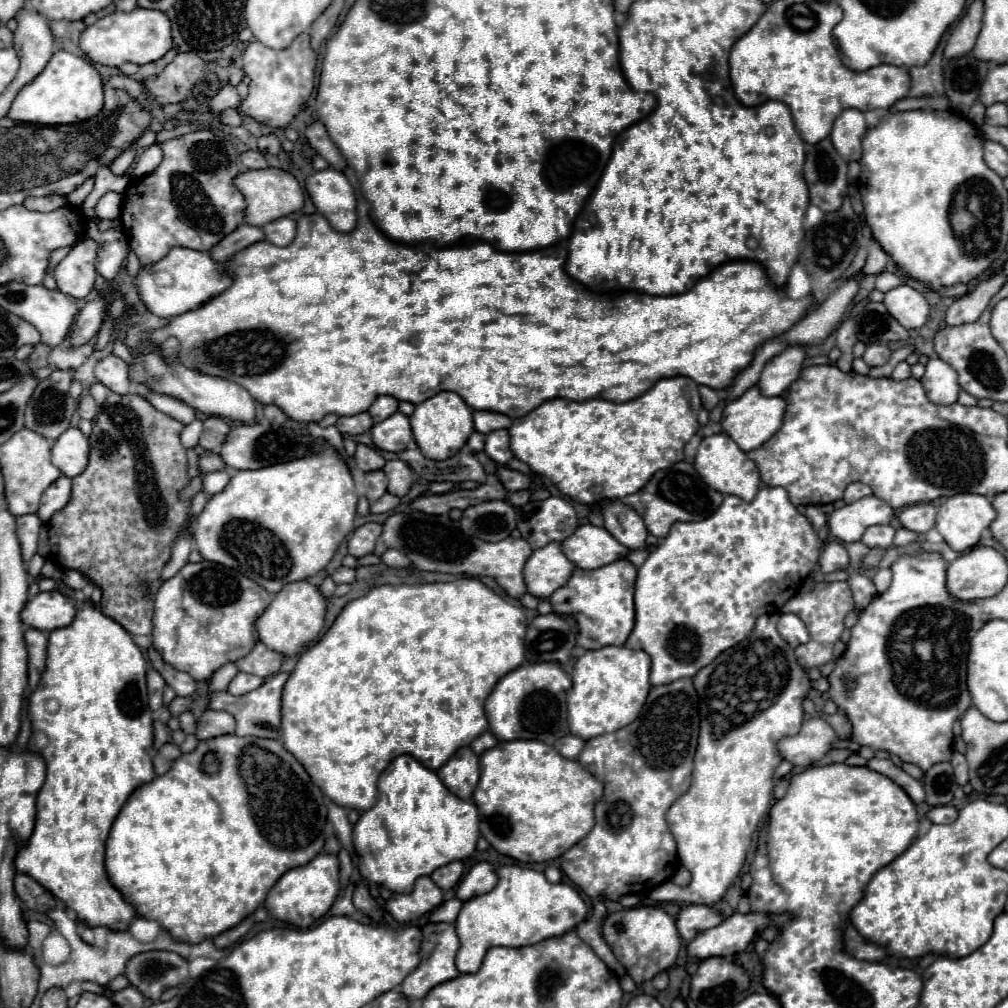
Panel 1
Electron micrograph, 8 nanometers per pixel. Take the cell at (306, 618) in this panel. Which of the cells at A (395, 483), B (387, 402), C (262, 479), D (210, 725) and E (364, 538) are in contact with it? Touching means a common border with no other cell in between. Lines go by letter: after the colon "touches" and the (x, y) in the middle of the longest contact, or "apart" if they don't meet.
A: apart
B: apart
C: touches (291, 582)
D: apart
E: apart

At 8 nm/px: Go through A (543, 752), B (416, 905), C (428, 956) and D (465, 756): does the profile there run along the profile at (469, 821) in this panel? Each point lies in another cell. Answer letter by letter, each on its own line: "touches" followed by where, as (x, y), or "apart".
A: touches (478, 815)
B: touches (413, 886)
C: apart
D: touches (450, 790)

